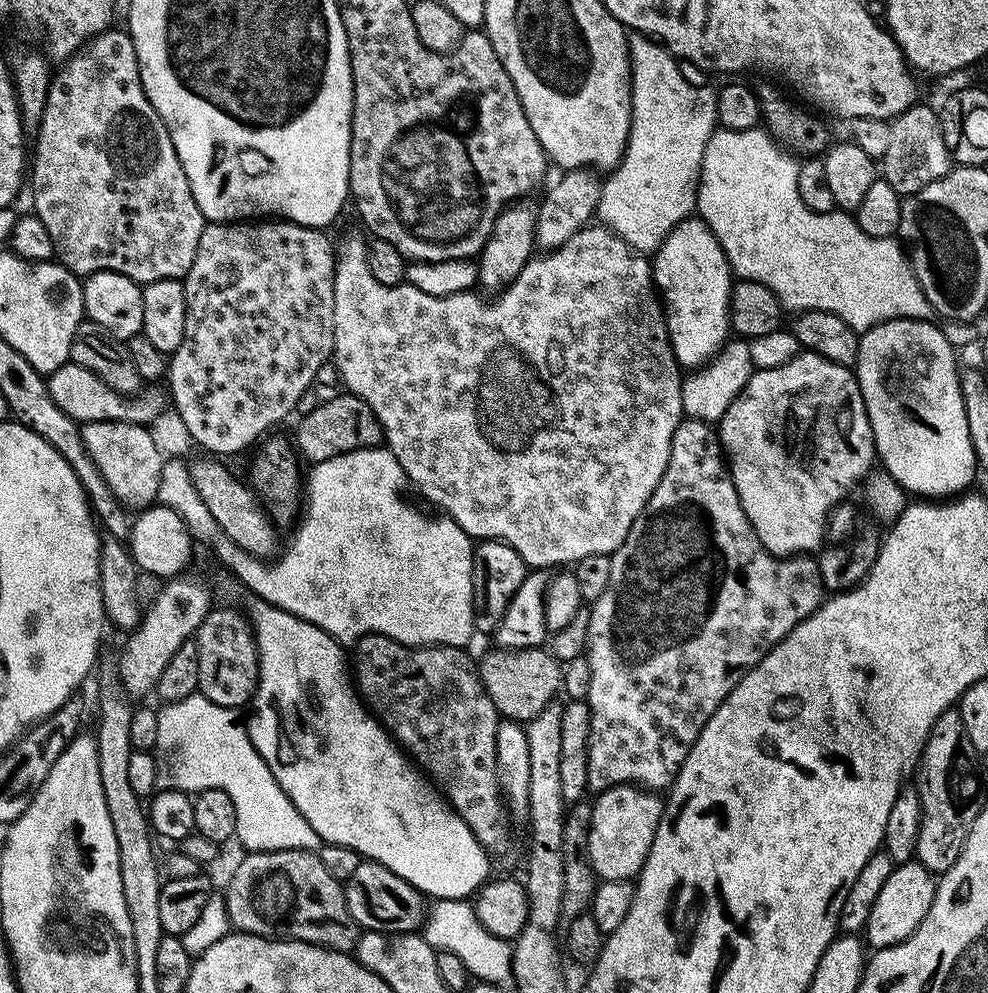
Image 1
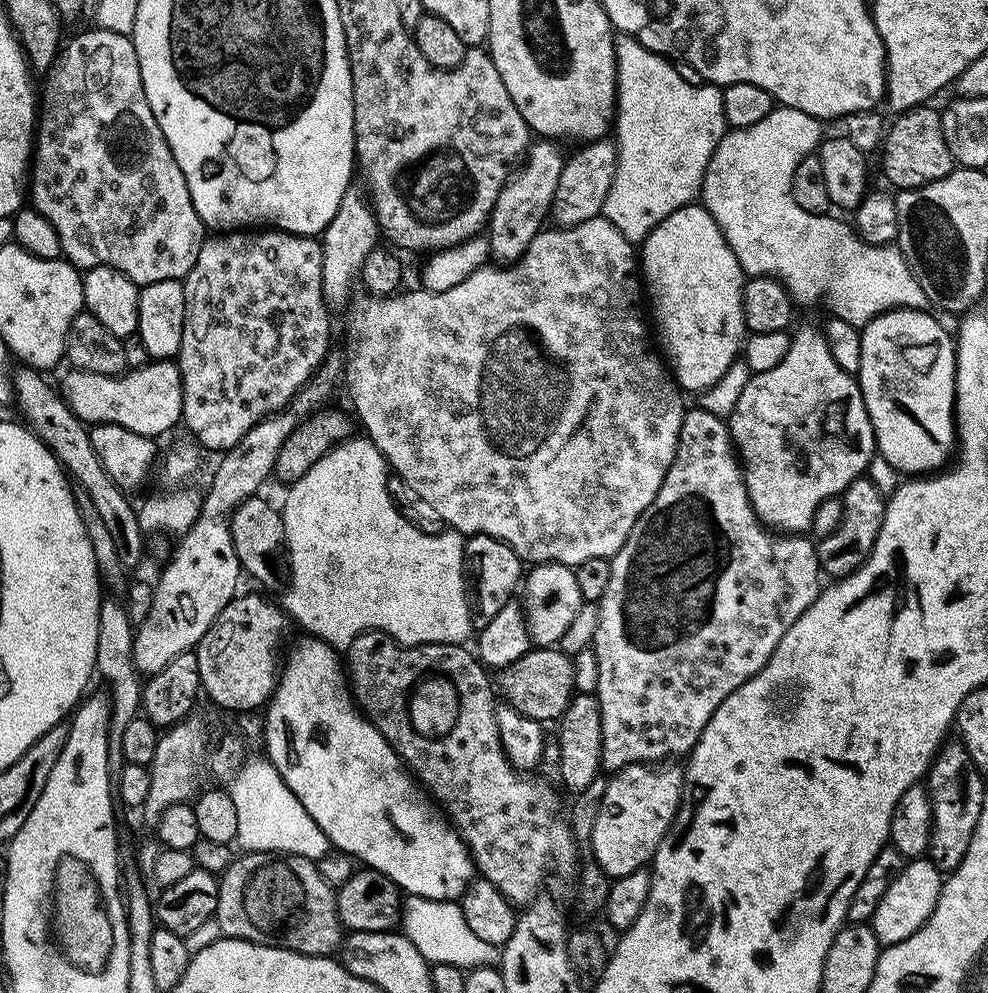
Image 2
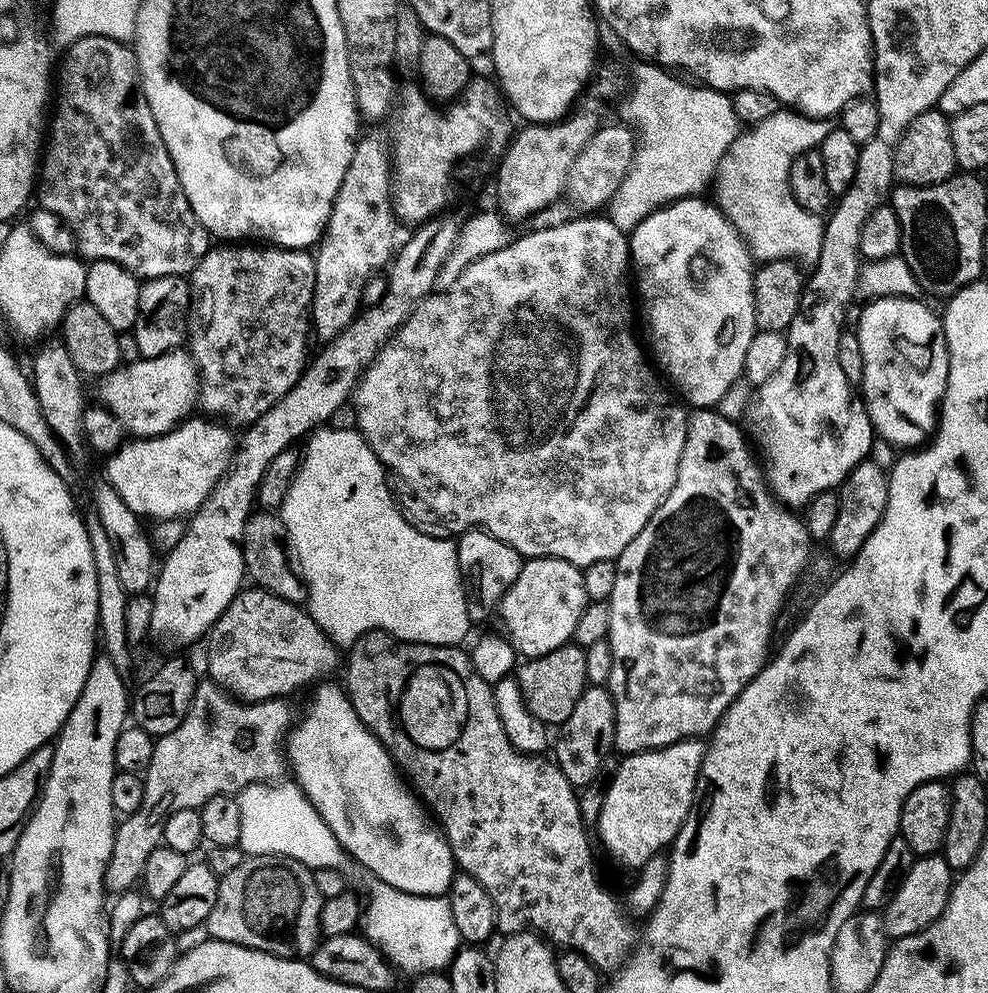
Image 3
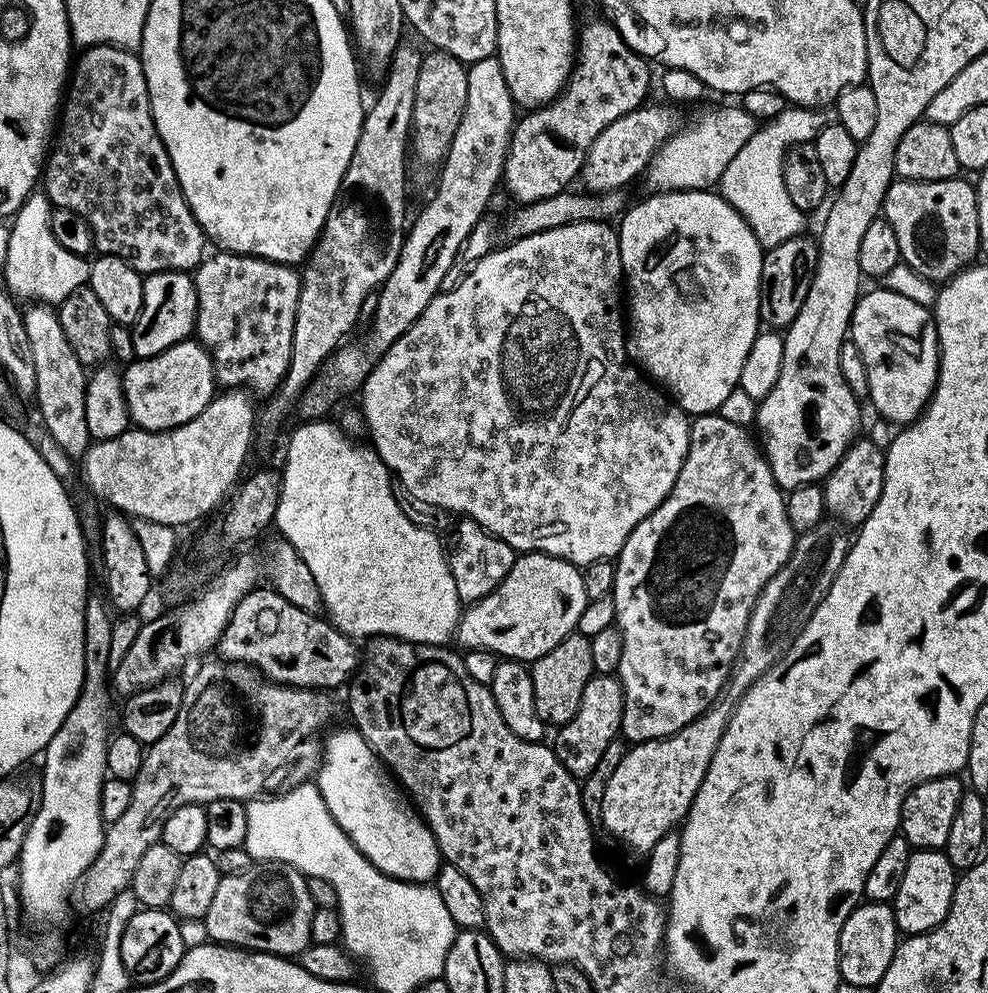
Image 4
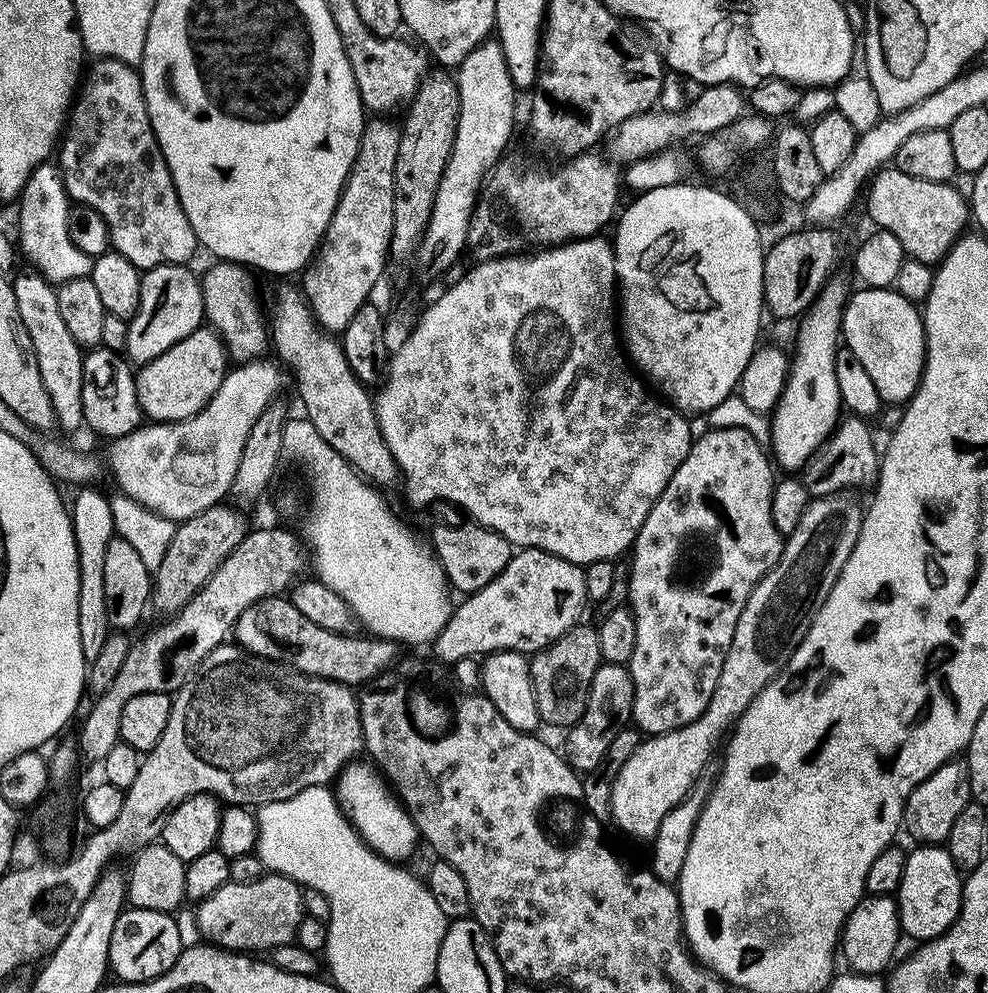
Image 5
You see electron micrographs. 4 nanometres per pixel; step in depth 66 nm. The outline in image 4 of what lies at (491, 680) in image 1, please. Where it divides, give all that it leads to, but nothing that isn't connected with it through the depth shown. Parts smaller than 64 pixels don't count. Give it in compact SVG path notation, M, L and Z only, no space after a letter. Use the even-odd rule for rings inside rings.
M572 631L548 654L543 654L532 662L530 671L534 684L534 706L538 710L538 718L542 718L548 726L559 726L570 722L570 718L578 714L578 702L582 702L582 689L594 674L589 637L583 636L581 632Z

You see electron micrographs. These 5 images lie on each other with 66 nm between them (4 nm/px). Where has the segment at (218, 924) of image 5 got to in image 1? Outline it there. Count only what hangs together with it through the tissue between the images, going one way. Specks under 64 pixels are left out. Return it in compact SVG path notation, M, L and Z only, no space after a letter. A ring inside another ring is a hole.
M295 848L277 852L248 852L245 857L233 870L232 877L228 880L228 889L223 889L222 892L228 922L235 931L269 938L285 936L307 944L332 948L335 952L351 953L355 949L362 930L356 925L346 906L343 883L336 880L334 874L326 870L326 866L322 866L315 851Z

